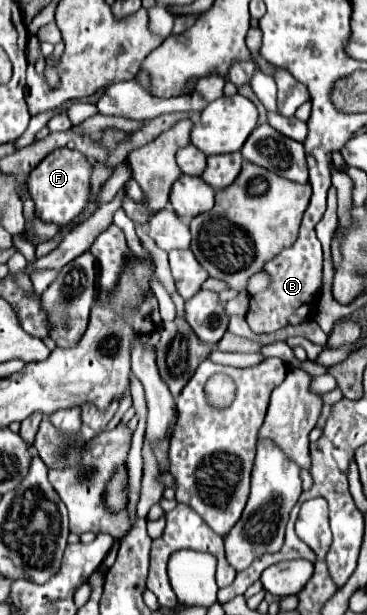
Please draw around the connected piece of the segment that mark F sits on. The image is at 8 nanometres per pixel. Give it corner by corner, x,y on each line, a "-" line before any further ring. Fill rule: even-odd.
71,148
53,150
33,172
27,176
27,188
35,202
35,216
43,222
55,222
59,226
71,222
89,200
89,184
91,184
91,164
85,154

